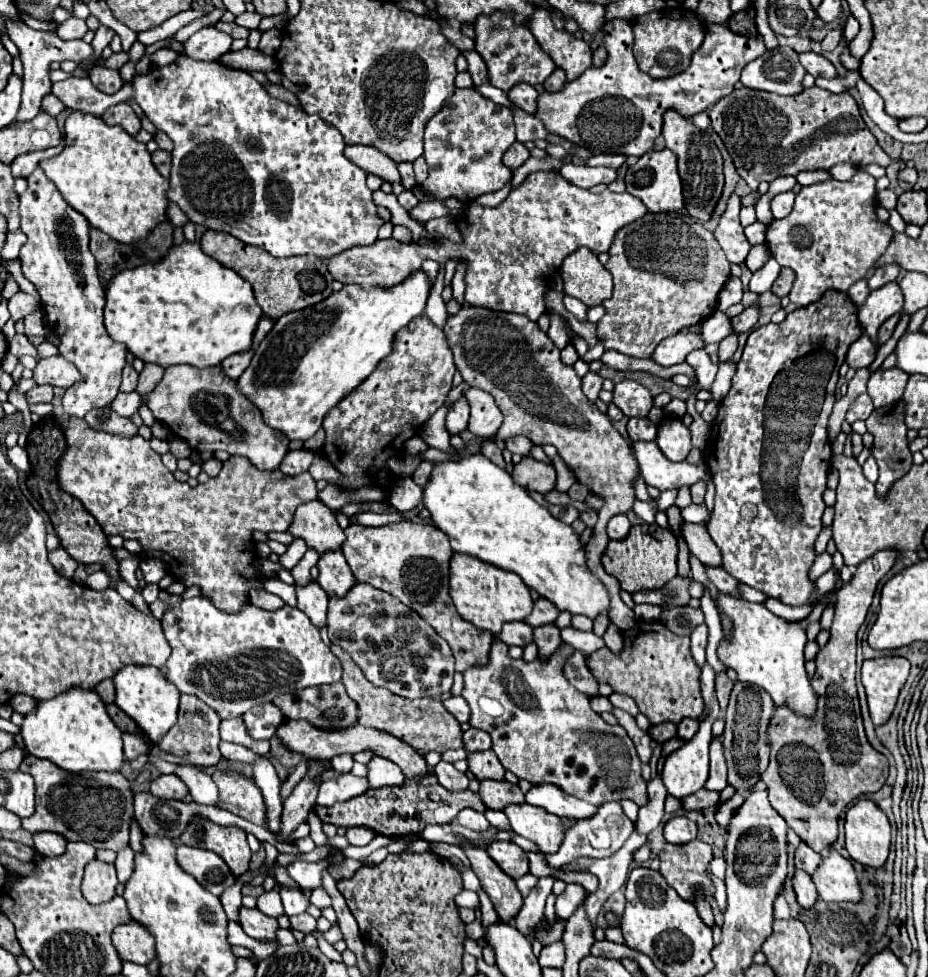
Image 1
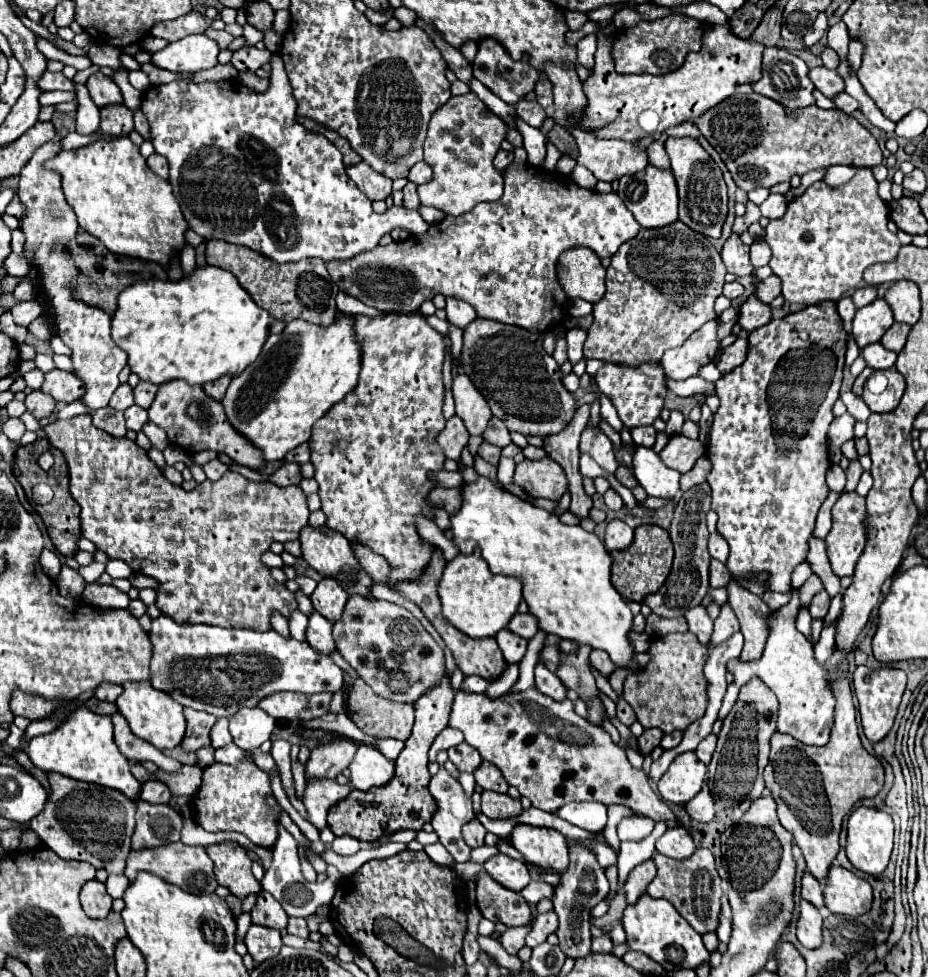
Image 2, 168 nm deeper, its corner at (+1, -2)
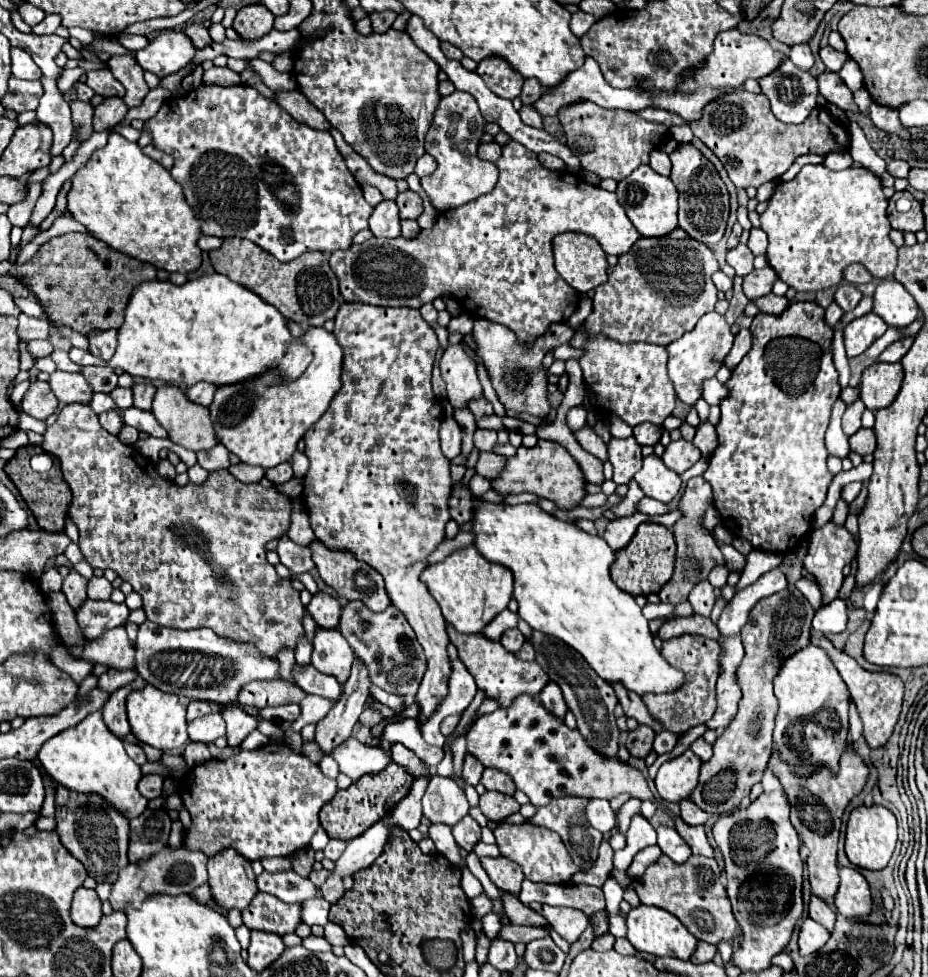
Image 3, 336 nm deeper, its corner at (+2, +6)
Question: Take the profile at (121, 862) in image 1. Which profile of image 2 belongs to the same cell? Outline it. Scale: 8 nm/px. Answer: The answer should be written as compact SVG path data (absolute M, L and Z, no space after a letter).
M111 873L111 875L107 877L107 889L109 889L109 895L111 895L113 899L123 897L127 885L129 885L129 879L125 877L125 873L121 873L121 875L113 875L113 873Z

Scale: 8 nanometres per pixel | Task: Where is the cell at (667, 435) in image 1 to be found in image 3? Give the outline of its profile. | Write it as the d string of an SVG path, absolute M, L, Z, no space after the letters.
M680 439L680 441L672 441L672 443L666 447L666 451L664 451L664 455L662 455L662 461L664 461L664 465L666 465L668 469L672 469L672 471L676 471L678 475L682 475L682 473L684 473L686 469L690 469L700 457L702 457L702 453L700 453L700 449L698 449L694 443Z

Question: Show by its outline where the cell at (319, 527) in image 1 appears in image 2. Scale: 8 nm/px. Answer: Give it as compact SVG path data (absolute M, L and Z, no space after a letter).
M307 525L307 527L303 527L301 533L299 533L299 541L301 541L303 559L305 559L315 571L319 571L319 573L325 575L325 577L335 577L335 579L341 583L341 587L345 587L345 591L347 591L349 595L359 593L359 595L369 597L369 587L373 585L373 581L369 579L367 573L363 573L363 569L359 567L357 559L355 559L353 553L351 553L351 547L349 547L347 539L345 539L339 531L333 531L333 529L329 529L327 525L323 525L323 527L311 527L311 525Z

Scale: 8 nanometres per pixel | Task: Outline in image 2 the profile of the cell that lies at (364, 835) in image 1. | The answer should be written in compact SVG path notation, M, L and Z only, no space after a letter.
M349 835L335 837L335 841L333 841L333 851L339 855L355 855L359 849L363 849L363 843Z

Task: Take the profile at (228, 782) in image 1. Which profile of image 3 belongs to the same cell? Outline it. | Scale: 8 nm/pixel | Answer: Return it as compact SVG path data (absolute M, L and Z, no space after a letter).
M268 743L256 751L240 751L220 761L210 759L204 765L192 767L180 785L184 805L192 817L190 829L184 829L182 845L190 851L202 849L206 857L214 857L224 849L234 849L248 861L260 861L262 857L290 857L308 847L312 835L320 827L318 813L322 805L328 803L336 791L338 787L334 779L324 777L316 763L294 753L286 743Z

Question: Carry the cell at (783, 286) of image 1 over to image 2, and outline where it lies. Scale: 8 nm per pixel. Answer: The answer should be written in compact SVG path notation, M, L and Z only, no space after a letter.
M771 275L769 279L765 281L759 281L757 283L757 289L755 289L755 295L765 301L765 303L771 303L775 297L781 295L781 279L777 275Z

